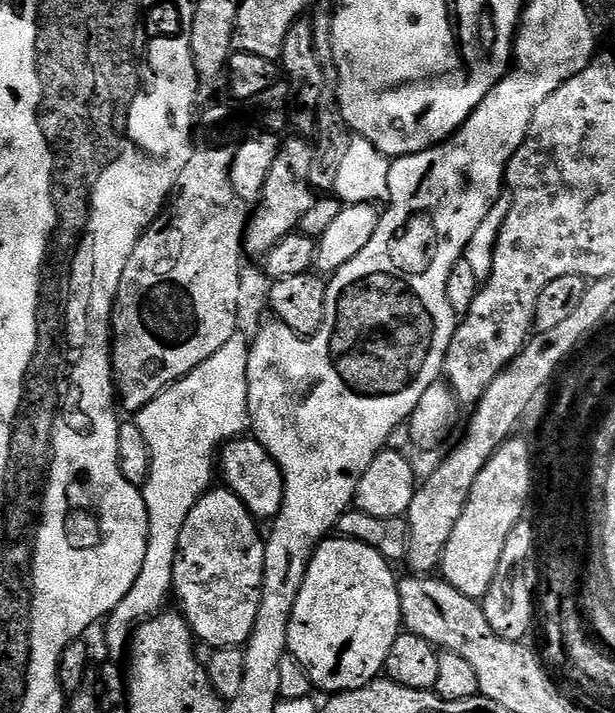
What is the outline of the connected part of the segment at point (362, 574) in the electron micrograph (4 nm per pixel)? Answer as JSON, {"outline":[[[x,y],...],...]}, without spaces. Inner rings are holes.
{"outline":[[[329,538],[320,543],[315,552],[312,553],[310,566],[306,570],[306,578],[302,582],[302,590],[298,590],[298,602],[294,602],[292,621],[288,627],[288,652],[294,658],[298,658],[298,662],[304,667],[308,677],[312,679],[313,689],[320,691],[321,688],[324,694],[358,690],[362,686],[366,686],[370,681],[377,679],[385,671],[388,655],[390,654],[390,646],[394,646],[394,642],[400,637],[404,619],[402,606],[400,605],[398,576],[392,573],[392,568],[393,565],[382,554],[378,554],[378,550],[374,550],[374,546],[366,546],[357,540]]]}

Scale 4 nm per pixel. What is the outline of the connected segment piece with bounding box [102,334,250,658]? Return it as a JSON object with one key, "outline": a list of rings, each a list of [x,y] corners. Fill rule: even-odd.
{"outline":[[[237,334],[230,338],[230,342],[226,342],[226,346],[222,346],[222,350],[218,350],[218,354],[210,354],[210,358],[206,358],[206,362],[202,362],[202,366],[198,366],[190,374],[186,374],[181,380],[171,384],[162,395],[154,398],[150,403],[143,408],[142,411],[135,413],[134,422],[138,426],[138,430],[142,430],[142,435],[146,438],[146,446],[150,446],[150,458],[152,465],[150,466],[150,474],[148,480],[144,483],[142,489],[144,493],[144,501],[146,502],[146,514],[148,515],[148,541],[146,542],[146,562],[142,562],[142,570],[138,570],[138,578],[134,578],[134,586],[130,586],[130,594],[126,594],[126,598],[122,598],[122,602],[118,602],[118,606],[112,611],[108,617],[103,621],[102,629],[104,628],[104,644],[108,647],[109,657],[118,658],[114,656],[123,657],[126,649],[132,639],[132,633],[140,627],[144,621],[149,620],[154,615],[157,615],[165,607],[164,604],[170,600],[170,593],[172,592],[172,579],[174,578],[174,562],[176,561],[176,551],[178,550],[178,538],[182,538],[182,526],[186,526],[186,518],[190,518],[190,510],[194,510],[194,506],[199,500],[204,497],[204,493],[213,487],[212,472],[214,476],[214,465],[218,460],[218,453],[221,448],[230,440],[243,437],[249,431],[250,421],[248,419],[248,350],[250,347],[249,337],[243,334]]]}

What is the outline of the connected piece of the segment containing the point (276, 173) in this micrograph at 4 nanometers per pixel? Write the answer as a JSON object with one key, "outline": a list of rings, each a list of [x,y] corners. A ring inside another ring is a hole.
{"outline":[[[285,139],[278,150],[278,158],[274,158],[274,166],[270,166],[270,174],[266,178],[266,186],[262,186],[262,194],[254,211],[251,213],[247,229],[244,234],[243,251],[257,258],[268,255],[268,251],[282,238],[297,231],[310,210],[314,201],[314,189],[308,180],[310,162],[314,151],[313,145],[307,139]]]}

